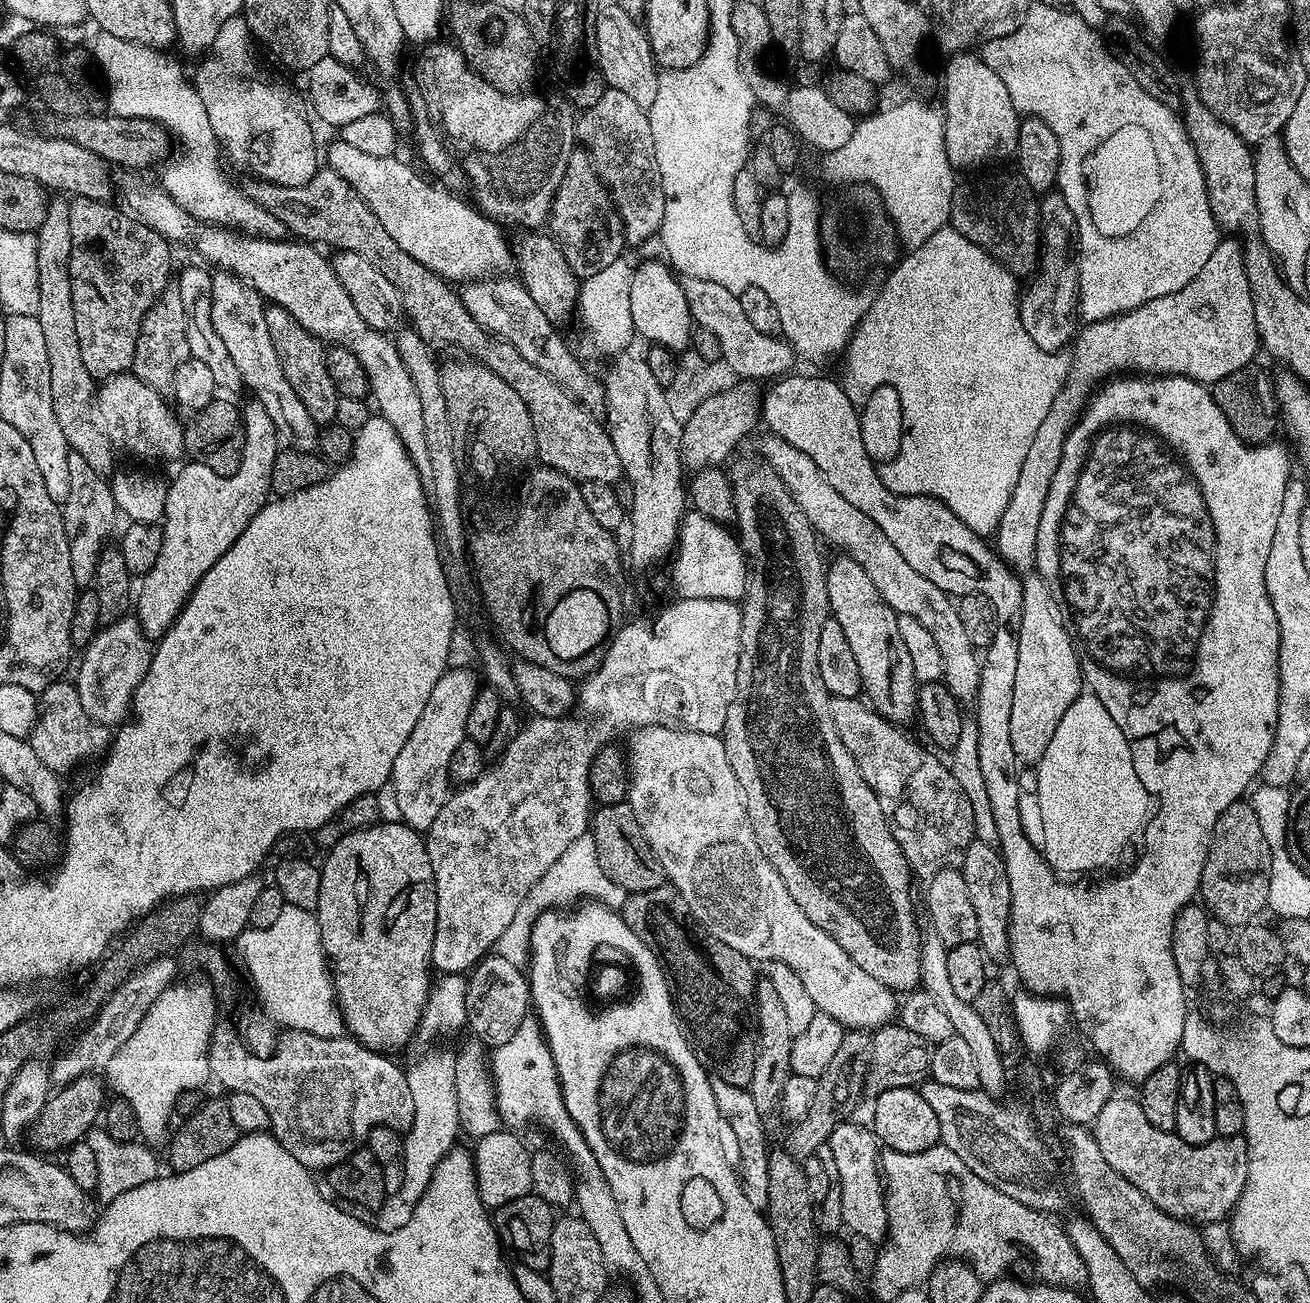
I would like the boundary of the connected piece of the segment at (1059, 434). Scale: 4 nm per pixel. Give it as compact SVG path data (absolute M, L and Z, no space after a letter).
M1224 238L1210 254L1210 262L1202 266L1198 278L1186 282L1182 290L1174 294L1166 294L1162 298L1154 298L1154 302L1146 302L1120 316L1111 316L1105 320L1085 323L1079 329L1071 349L1070 367L1064 381L1064 387L1054 398L1049 412L1038 431L1030 441L1026 458L1022 461L1022 470L1018 473L1018 482L1014 482L1014 494L1010 494L1010 502L1006 502L1006 510L1002 510L1002 518L994 533L994 548L1001 560L1020 575L1022 586L1022 614L1020 615L1020 633L1018 634L1018 666L1014 670L1014 686L1010 702L1010 726L1008 737L1017 761L1035 765L1046 751L1050 738L1058 722L1066 713L1066 705L1076 695L1078 658L1072 656L1069 647L1069 634L1060 628L1060 616L1056 604L1052 603L1049 581L1036 568L1036 543L1038 542L1038 521L1042 519L1042 506L1046 506L1046 494L1050 490L1050 482L1054 478L1054 470L1062 458L1062 446L1068 432L1076 423L1085 403L1084 387L1095 380L1115 377L1125 368L1128 374L1151 374L1153 376L1185 376L1205 386L1218 383L1226 374L1234 374L1238 370L1249 367L1256 356L1256 348L1261 347L1260 335L1254 322L1254 298L1250 290L1250 282L1246 278L1244 265L1244 245L1239 239Z

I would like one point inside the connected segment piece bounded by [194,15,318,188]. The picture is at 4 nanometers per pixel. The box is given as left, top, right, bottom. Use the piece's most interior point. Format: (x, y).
(261, 125)

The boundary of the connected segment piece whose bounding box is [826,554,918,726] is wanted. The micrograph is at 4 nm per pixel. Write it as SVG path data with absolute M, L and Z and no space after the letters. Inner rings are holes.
M843 554L837 555L837 560L827 565L826 568L826 590L828 591L828 610L831 619L838 622L838 626L842 626L842 634L846 634L846 642L850 642L850 650L854 653L854 662L858 662L858 674L860 675L860 686L863 695L866 697L867 703L875 708L885 720L889 720L896 726L902 725L903 720L908 720L917 715L916 711L916 690L918 681L914 674L914 662L910 659L910 650L906 650L906 642L902 642L902 634L898 634L898 613L888 605L882 598L882 594L878 594L878 589L874 586L874 582L870 582L870 577L866 575L866 570L862 570L862 566L858 566L858 562L854 562L854 558Z

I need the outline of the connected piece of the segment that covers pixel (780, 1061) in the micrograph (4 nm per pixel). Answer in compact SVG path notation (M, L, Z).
M766 978L756 982L756 1025L760 1031L760 1046L756 1050L754 1062L754 1078L746 1081L746 1089L753 1096L754 1105L764 1118L770 1117L780 1107L780 1095L786 1086L789 1076L793 1075L791 1068L791 1046L793 1036L786 1019L782 1001L778 998L774 986Z

